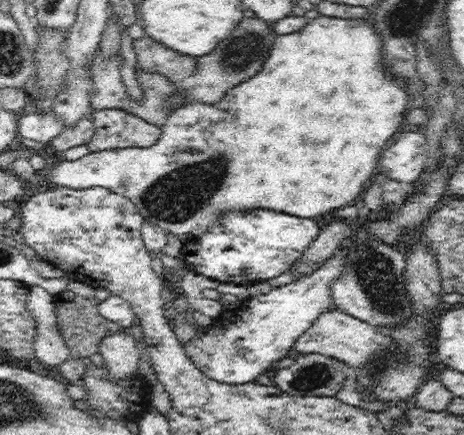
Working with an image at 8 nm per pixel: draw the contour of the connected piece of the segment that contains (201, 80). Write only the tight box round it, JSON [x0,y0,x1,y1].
[132,16,276,111]

